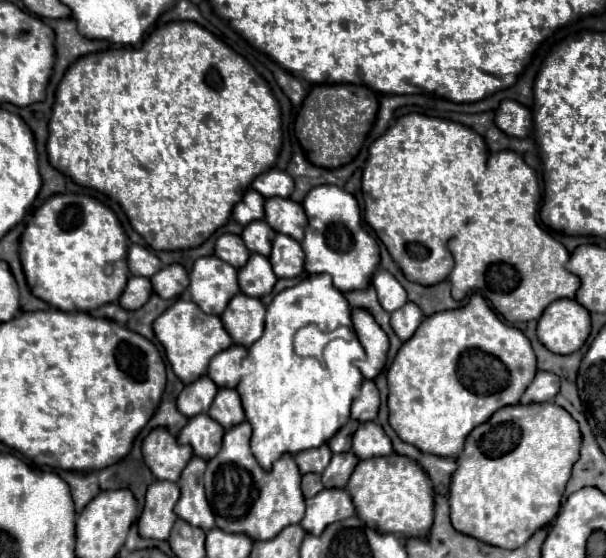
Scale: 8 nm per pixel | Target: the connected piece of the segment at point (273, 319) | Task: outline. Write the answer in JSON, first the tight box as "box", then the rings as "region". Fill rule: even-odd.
{"box":[236,273,373,471],"region":[[[322,273],[322,275],[310,275],[304,281],[300,281],[298,285],[284,289],[282,293],[278,293],[272,303],[268,305],[266,311],[266,325],[264,325],[264,335],[248,349],[248,357],[244,361],[244,377],[238,383],[236,391],[240,393],[242,399],[242,407],[246,413],[246,421],[252,425],[252,439],[250,439],[250,453],[256,457],[256,461],[260,463],[262,469],[270,471],[272,463],[276,459],[280,459],[284,453],[296,455],[304,449],[312,449],[318,445],[324,445],[338,429],[342,429],[346,425],[348,419],[352,419],[352,405],[358,399],[360,391],[362,391],[362,383],[364,381],[373,381],[364,379],[360,369],[358,369],[358,385],[354,387],[346,387],[344,381],[340,381],[334,373],[330,373],[322,363],[324,363],[324,349],[322,349],[322,361],[316,357],[300,357],[294,353],[292,349],[292,341],[298,329],[306,327],[306,325],[316,325],[322,327],[324,331],[332,331],[336,327],[350,327],[354,337],[357,338],[352,324],[352,309],[346,301],[346,297],[342,295],[342,291],[334,289],[332,285],[332,277]]]}

